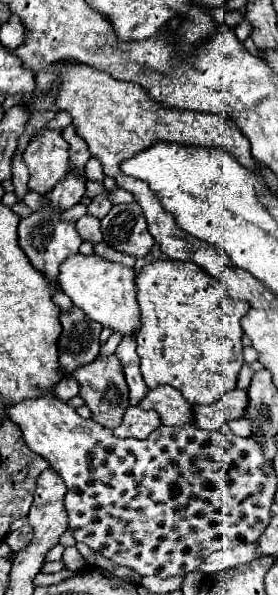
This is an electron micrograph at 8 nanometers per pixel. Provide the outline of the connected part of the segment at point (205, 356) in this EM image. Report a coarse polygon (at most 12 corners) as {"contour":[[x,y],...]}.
{"contour":[[181,261],[145,265],[149,389],[193,405],[235,389],[249,303]]}

